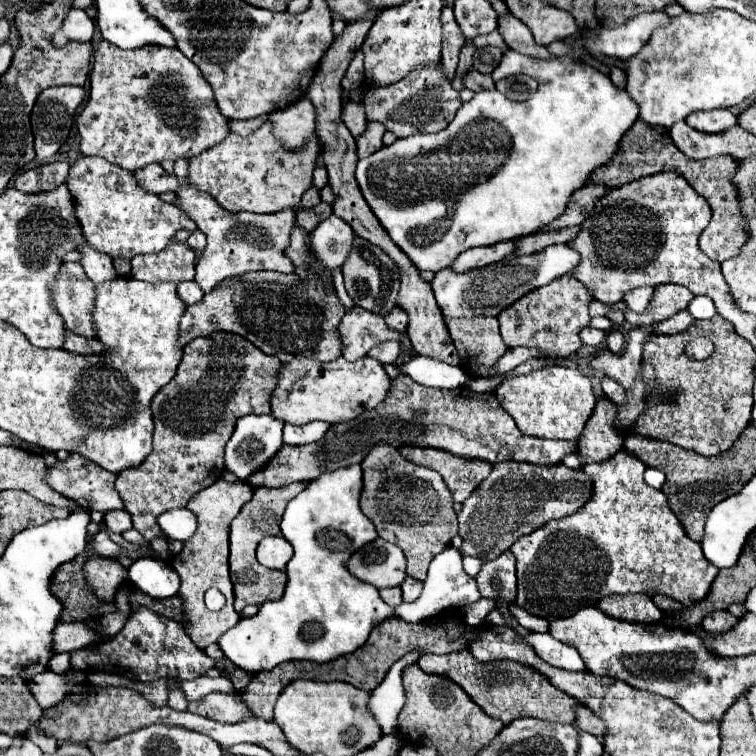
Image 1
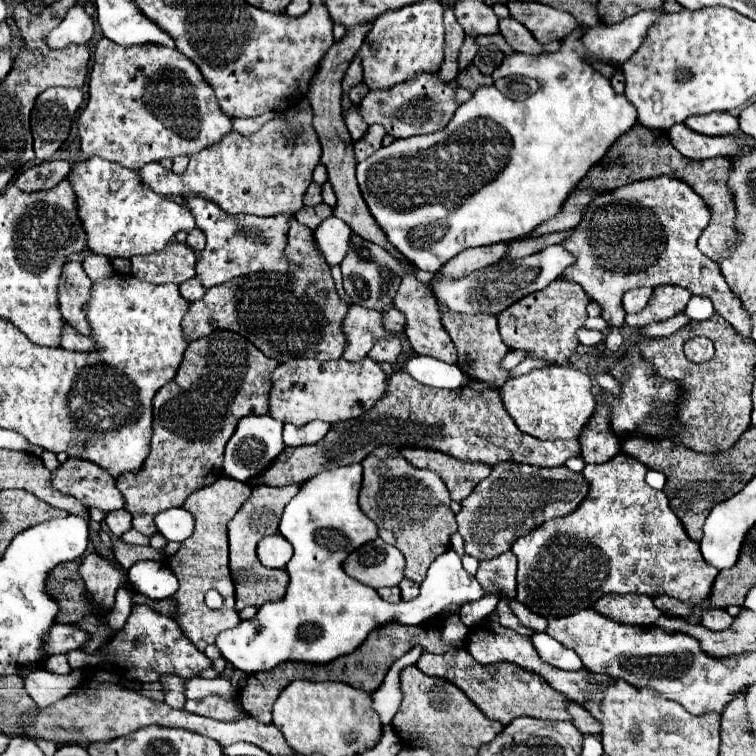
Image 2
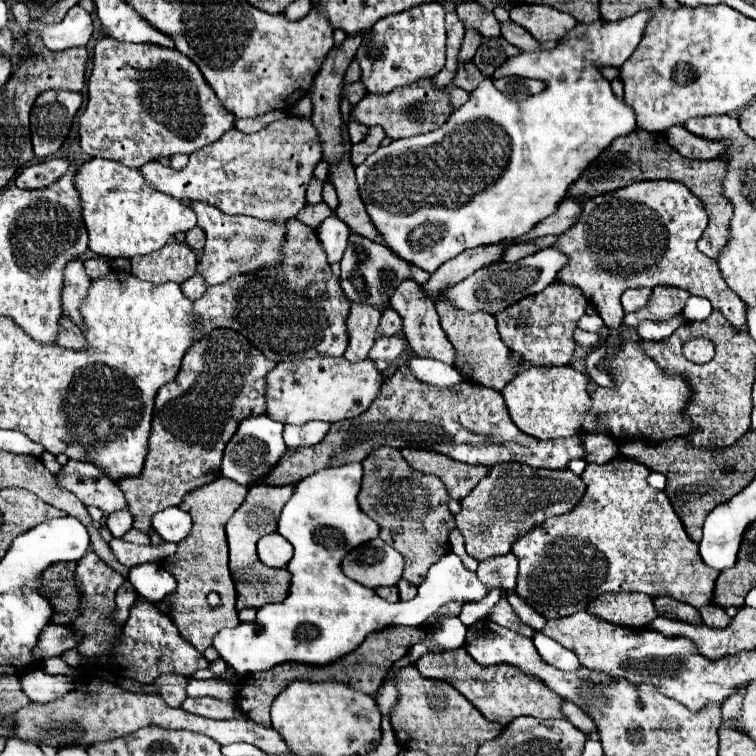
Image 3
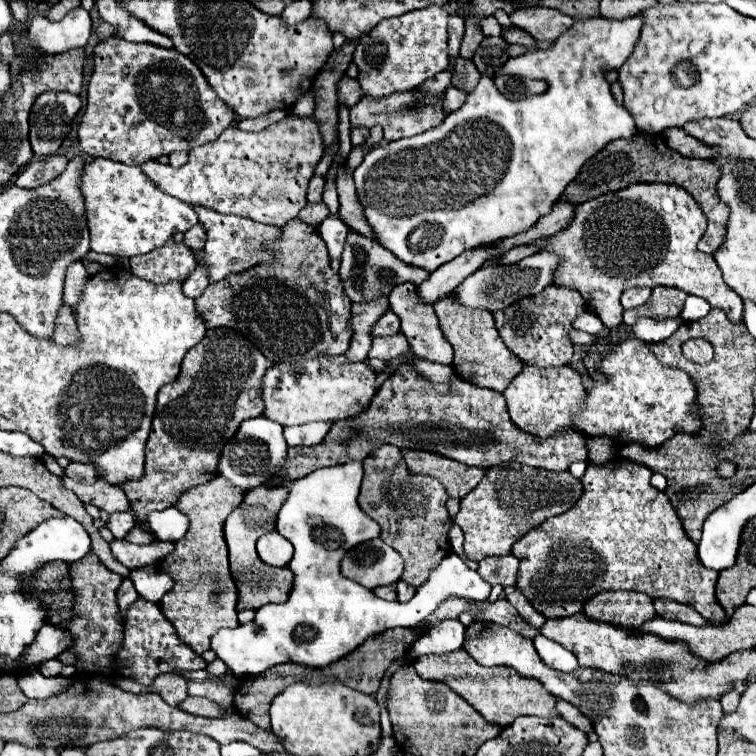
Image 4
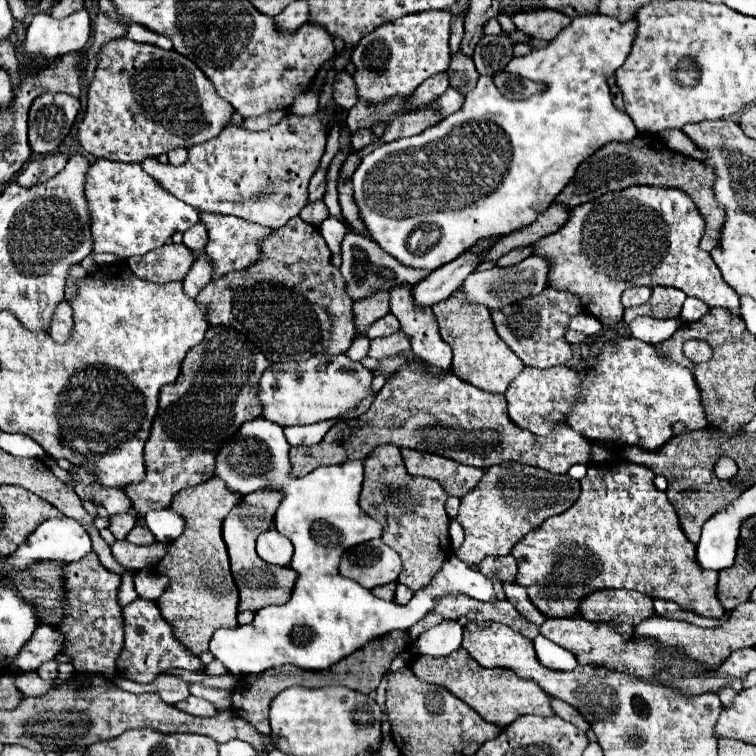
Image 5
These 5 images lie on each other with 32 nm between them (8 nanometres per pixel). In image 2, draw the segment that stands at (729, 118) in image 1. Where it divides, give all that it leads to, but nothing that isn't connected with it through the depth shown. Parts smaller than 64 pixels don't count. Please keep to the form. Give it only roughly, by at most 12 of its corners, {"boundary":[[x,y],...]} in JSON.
{"boundary":[[728,112],[690,116],[684,122],[704,136],[740,136]]}

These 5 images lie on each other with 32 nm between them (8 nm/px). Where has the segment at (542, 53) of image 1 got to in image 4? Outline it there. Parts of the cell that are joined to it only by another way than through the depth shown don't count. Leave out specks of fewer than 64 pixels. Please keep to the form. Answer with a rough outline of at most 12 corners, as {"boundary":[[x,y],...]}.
{"boundary":[[520,28],[504,30],[510,44],[522,44],[530,50],[534,46],[534,38]]}

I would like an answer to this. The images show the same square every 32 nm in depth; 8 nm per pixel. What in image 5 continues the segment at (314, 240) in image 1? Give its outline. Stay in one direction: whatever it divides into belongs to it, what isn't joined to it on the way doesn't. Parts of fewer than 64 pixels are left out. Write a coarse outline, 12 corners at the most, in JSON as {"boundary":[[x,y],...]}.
{"boundary":[[326,218],[318,226],[330,252],[336,254],[344,234],[346,224],[336,218]]}

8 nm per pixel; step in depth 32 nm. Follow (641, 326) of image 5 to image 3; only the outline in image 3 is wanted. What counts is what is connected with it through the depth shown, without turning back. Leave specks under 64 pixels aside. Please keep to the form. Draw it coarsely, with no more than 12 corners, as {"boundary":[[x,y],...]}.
{"boundary":[[682,316],[664,322],[644,320],[636,326],[640,340],[666,340],[684,324]]}

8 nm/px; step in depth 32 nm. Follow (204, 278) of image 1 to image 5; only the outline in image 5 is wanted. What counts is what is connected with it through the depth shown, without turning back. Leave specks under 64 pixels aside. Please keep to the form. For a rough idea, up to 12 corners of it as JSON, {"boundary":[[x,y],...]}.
{"boundary":[[200,212],[206,254],[216,276],[260,258],[258,240],[272,230]]}

